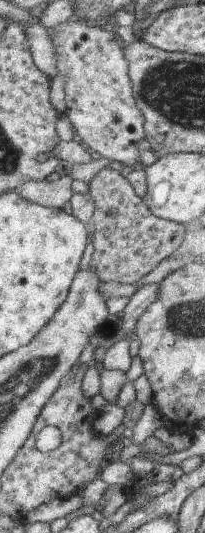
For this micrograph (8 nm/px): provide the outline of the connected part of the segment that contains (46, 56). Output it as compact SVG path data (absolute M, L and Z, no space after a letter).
M37 21L25 23L25 25L22 25L22 29L29 45L31 45L35 65L50 78L57 75L54 45L48 34L48 29L39 25Z

